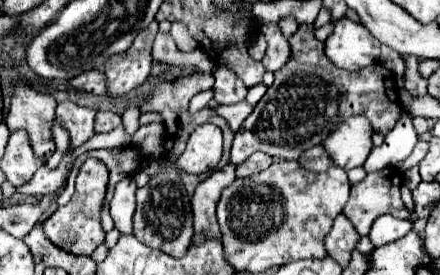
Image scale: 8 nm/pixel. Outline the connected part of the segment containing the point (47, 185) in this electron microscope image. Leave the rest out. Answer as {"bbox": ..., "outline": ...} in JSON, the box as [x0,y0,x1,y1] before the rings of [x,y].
{"bbox":[20,151,74,193],"outline":[[[68,151],[64,153],[60,165],[56,169],[48,169],[48,167],[40,167],[36,171],[36,175],[32,177],[30,183],[26,183],[24,187],[20,187],[22,193],[54,193],[66,179],[68,171],[70,171],[70,161],[72,161],[72,153],[74,151]]]}

